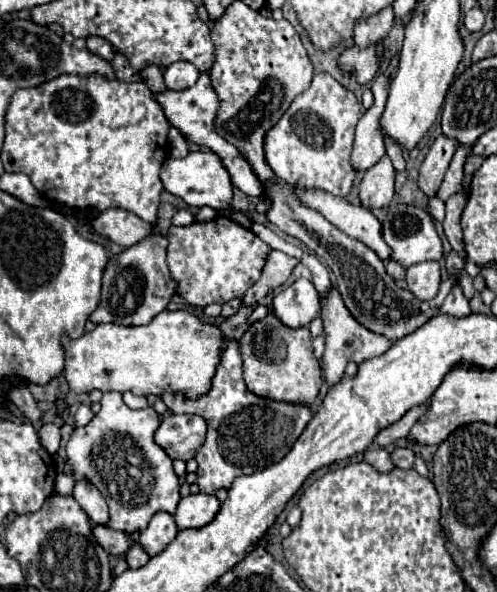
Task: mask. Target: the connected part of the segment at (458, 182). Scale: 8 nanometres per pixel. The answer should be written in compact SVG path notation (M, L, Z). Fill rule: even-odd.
M463 145L463 147L457 149L457 153L455 153L455 157L453 157L449 169L447 169L444 181L437 192L437 197L442 201L446 202L451 195L463 191L463 166L465 165L465 159L469 157L469 153L471 153L471 145Z

